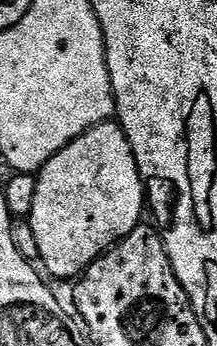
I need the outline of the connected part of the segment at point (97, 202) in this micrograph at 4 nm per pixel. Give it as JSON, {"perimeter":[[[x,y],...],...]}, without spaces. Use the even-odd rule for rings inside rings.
{"perimeter":[[[118,122],[99,123],[65,149],[61,149],[38,172],[37,201],[29,216],[29,226],[37,237],[39,259],[47,266],[46,274],[55,279],[71,279],[83,274],[96,259],[111,250],[135,227],[140,226],[145,211],[145,184],[127,134]]]}

